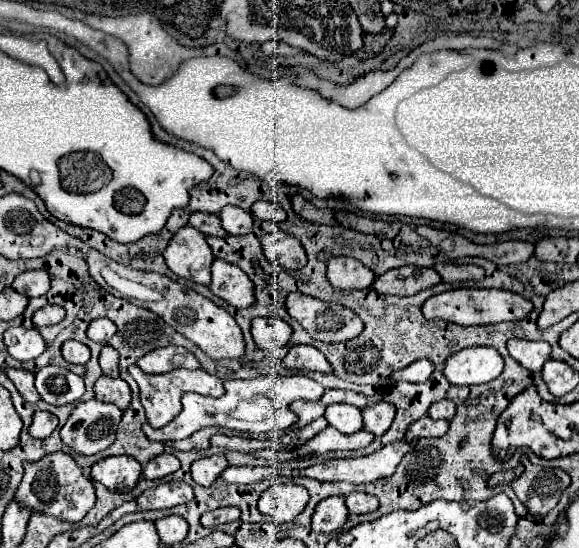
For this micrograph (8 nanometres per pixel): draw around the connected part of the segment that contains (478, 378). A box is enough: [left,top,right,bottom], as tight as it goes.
[444,347,504,385]

